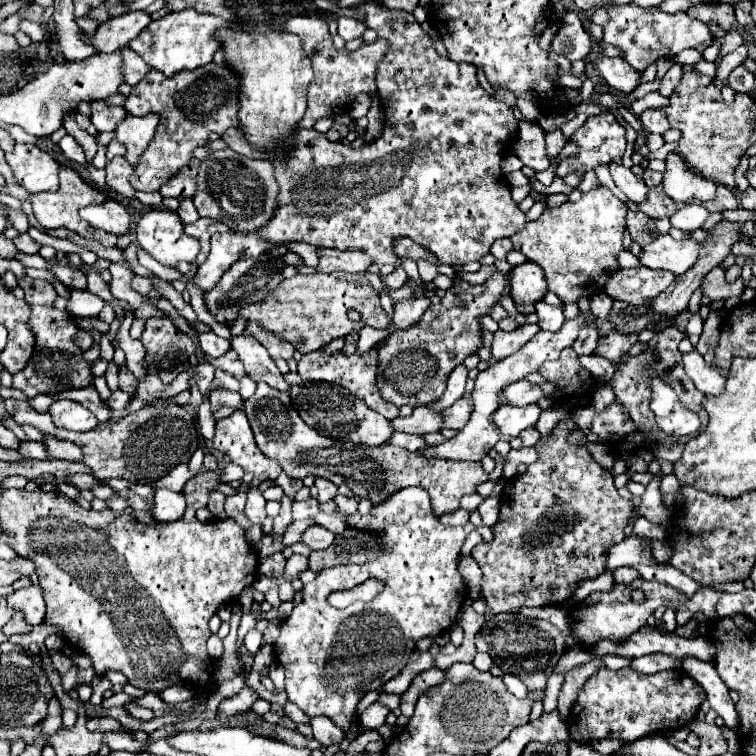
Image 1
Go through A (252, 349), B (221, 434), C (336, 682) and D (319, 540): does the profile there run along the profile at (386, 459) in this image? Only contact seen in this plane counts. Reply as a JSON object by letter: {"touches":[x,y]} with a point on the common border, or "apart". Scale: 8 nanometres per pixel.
{"A":{"touches":[273,387]},"B":{"touches":[257,445]},"C":{"touches":[408,486]},"D":"apart"}

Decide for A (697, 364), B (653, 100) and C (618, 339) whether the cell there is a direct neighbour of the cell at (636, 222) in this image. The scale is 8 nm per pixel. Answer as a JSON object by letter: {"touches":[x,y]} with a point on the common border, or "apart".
{"A":"apart","B":"apart","C":"apart"}

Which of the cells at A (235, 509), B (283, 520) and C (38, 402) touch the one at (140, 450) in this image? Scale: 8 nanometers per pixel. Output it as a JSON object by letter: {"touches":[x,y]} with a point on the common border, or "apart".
{"A":"apart","B":"apart","C":{"touches":[35,408]}}

